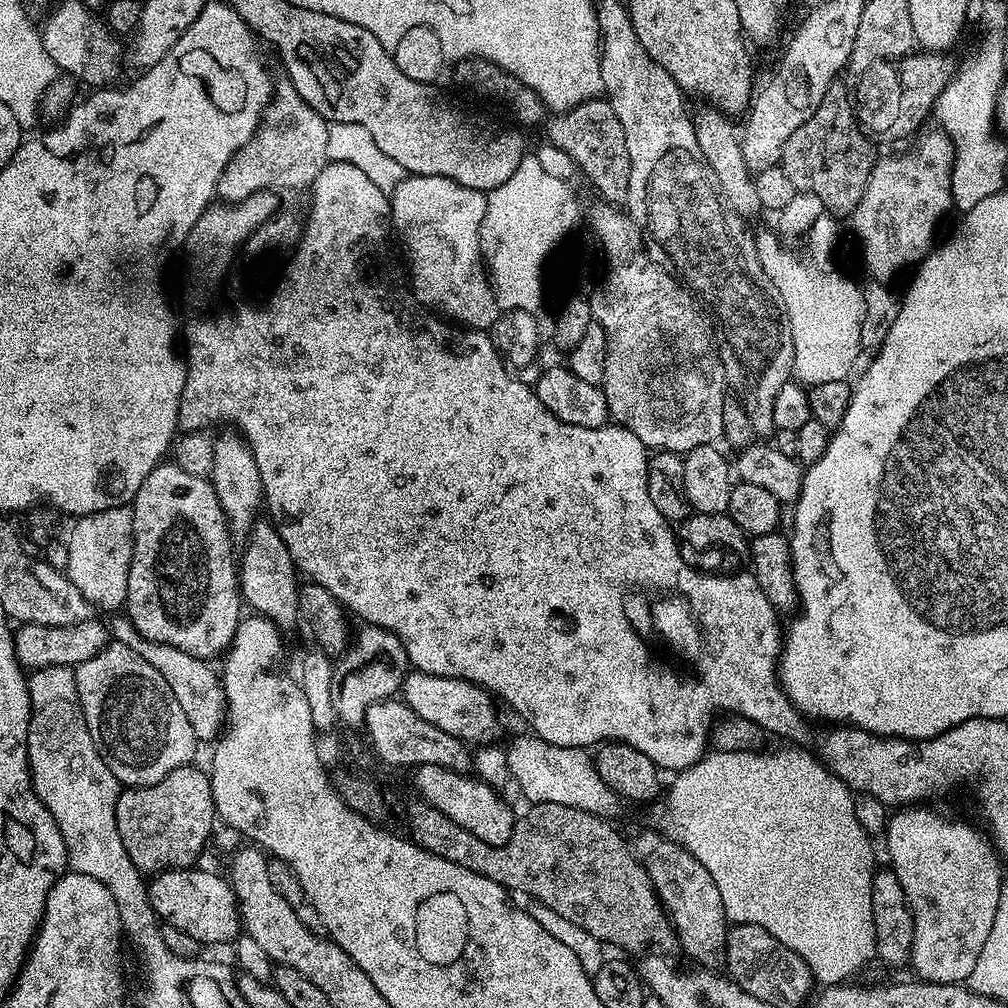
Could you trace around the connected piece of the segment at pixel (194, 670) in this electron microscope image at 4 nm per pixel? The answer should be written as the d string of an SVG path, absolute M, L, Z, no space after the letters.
M116 614L110 620L110 636L115 643L125 644L138 658L150 662L158 674L162 674L162 679L166 681L166 686L170 686L170 694L178 701L178 706L186 713L186 718L190 721L190 726L194 730L197 741L215 741L221 735L226 724L226 713L228 703L224 701L224 686L221 677L212 669L213 665L206 660L200 660L197 656L186 654L186 650L178 650L174 646L166 646L160 642L154 642L142 634L129 622L127 615Z

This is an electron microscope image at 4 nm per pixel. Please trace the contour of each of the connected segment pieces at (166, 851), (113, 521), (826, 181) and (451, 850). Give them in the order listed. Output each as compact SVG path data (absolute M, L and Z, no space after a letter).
M197 766L170 770L162 782L150 786L125 787L116 803L118 838L130 854L130 862L141 874L159 874L175 868L191 868L204 852L212 827L218 824L212 778Z
M123 504L117 508L111 508L110 510L102 510L101 512L95 512L89 516L81 516L75 521L76 524L72 528L72 533L66 536L66 543L68 545L68 567L66 569L66 575L68 579L74 582L74 586L78 586L78 590L86 597L92 605L97 609L100 608L116 608L112 610L120 610L125 607L128 598L128 575L130 574L130 562L132 561L132 509L128 504Z
M832 87L826 98L822 98L822 106L818 106L812 117L790 134L790 142L786 142L779 162L797 192L809 192L819 197L825 209L836 218L847 217L858 202L862 202L862 190L878 159L877 145L856 118L850 92L840 87Z
M413 799L408 808L408 832L412 843L424 848L430 854L438 854L450 862L458 862L466 866L466 870L474 870L474 874L482 874L489 884L501 884L509 893L525 892L535 903L544 904L550 910L562 914L583 930L589 931L604 946L613 944L616 948L625 948L628 952L643 953L647 944L656 944L670 936L668 915L660 905L658 894L646 874L644 865L636 858L636 853L624 841L624 836L615 828L611 819L595 816L586 810L578 810L574 806L562 806L558 802L533 803L528 806L524 816L517 815L512 825L510 838L502 846L490 846L490 842L482 842L478 834L470 834L470 830L462 830L458 822L446 818L434 806L422 799Z

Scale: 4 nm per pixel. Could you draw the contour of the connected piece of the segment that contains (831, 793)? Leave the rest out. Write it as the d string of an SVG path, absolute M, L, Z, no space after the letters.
M784 746L788 748L776 748L773 752L769 750L757 750L755 752L717 752L709 751L698 762L694 762L694 766L684 768L681 772L675 773L671 777L672 789L668 792L668 802L664 809L660 812L659 831L667 836L669 840L676 841L677 844L684 845L684 848L690 854L694 854L694 858L698 858L698 862L702 862L702 866L706 866L706 870L710 870L710 878L714 878L714 886L718 886L718 894L722 894L722 906L724 907L724 915L728 917L732 924L749 924L750 926L762 926L762 930L766 930L770 934L774 934L774 938L778 938L778 942L782 942L782 946L786 946L790 950L794 950L794 954L798 954L810 966L815 983L820 986L830 984L842 984L853 979L852 976L868 959L873 959L876 951L876 931L874 930L874 914L872 913L872 877L874 869L877 867L876 856L872 853L872 844L868 841L868 832L864 829L864 824L860 821L860 816L856 813L856 804L854 793L848 785L843 784L841 780L828 768L824 767L823 763L815 755L812 756L808 752L803 752L800 746Z

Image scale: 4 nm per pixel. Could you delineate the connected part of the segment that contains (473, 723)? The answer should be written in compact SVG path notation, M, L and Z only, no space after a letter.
M412 670L404 678L402 699L423 720L438 726L438 730L446 730L446 734L454 734L462 741L488 742L496 732L497 701L487 688L471 680L456 680L453 676L435 676Z

